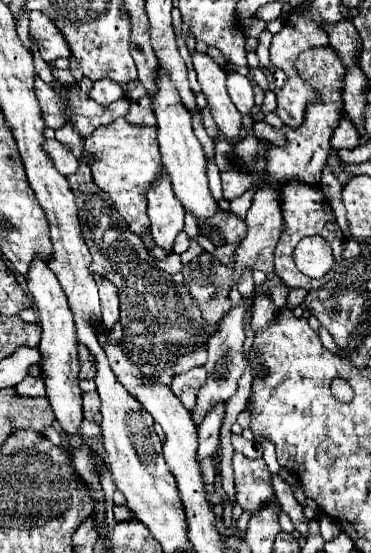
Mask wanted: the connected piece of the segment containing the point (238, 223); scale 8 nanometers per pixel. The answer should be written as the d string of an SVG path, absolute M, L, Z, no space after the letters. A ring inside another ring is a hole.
M217 211L217 215L213 215L213 219L209 219L209 223L213 223L217 227L217 231L221 231L221 235L225 235L225 243L241 243L241 239L247 233L247 225L243 219L237 219L233 213L225 213L225 211Z

